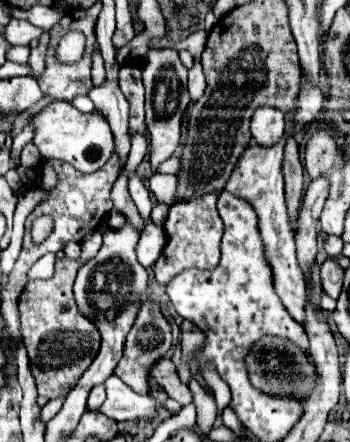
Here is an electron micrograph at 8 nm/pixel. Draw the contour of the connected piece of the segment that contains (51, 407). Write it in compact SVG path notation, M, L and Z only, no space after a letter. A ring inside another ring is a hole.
M55 398L55 400L49 400L43 408L41 408L41 422L47 424L55 414L57 410L63 406L63 398Z

